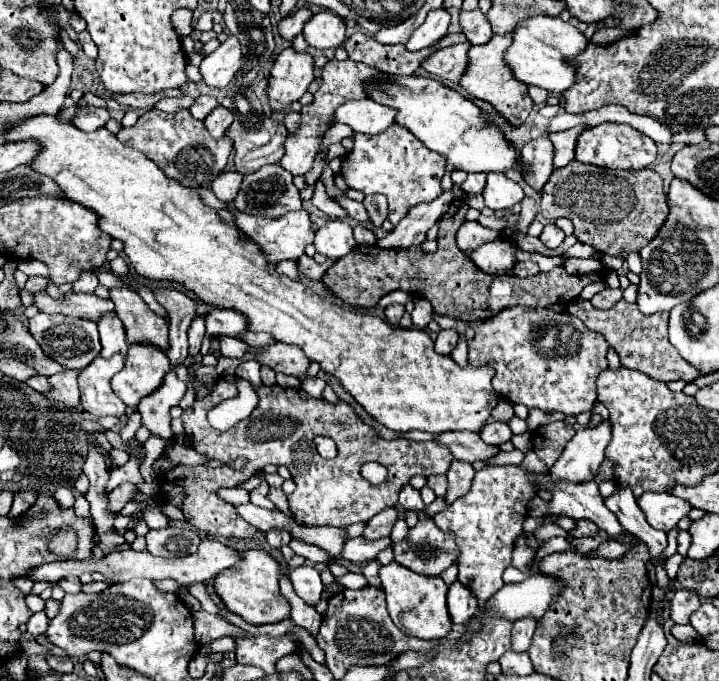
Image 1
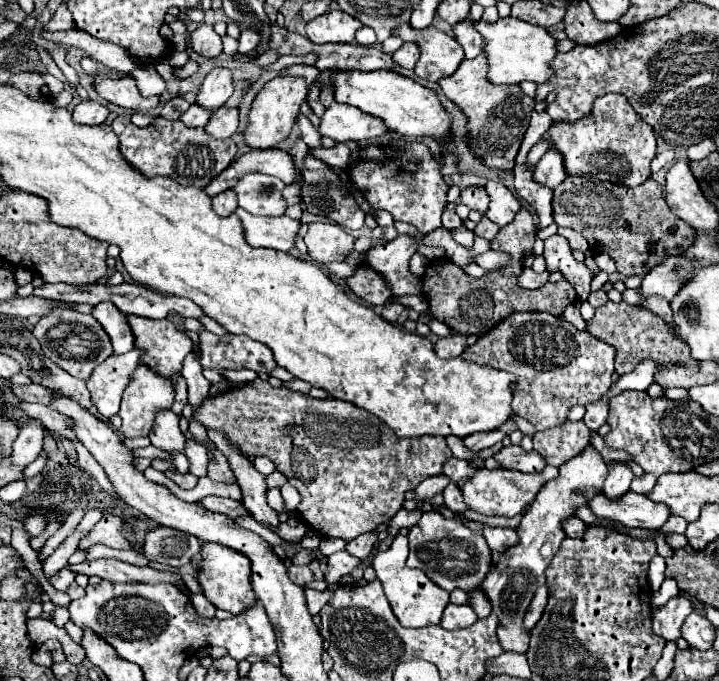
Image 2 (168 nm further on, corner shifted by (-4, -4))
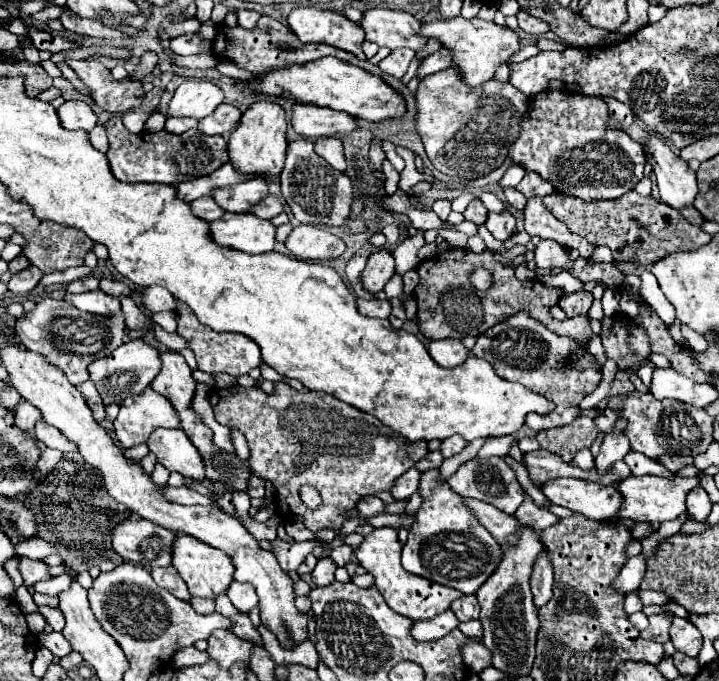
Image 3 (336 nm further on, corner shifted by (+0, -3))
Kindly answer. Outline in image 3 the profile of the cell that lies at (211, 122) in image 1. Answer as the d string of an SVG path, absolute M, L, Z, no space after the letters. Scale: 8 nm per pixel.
M221 103L215 113L199 121L199 131L205 135L227 135L235 129L235 125L241 119L241 111L235 105Z

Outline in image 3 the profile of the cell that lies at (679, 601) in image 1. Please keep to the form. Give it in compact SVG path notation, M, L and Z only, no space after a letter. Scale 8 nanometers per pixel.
M657 613L649 617L649 627L641 631L641 637L657 641L657 643L667 643L669 641L669 625L673 621L673 613Z

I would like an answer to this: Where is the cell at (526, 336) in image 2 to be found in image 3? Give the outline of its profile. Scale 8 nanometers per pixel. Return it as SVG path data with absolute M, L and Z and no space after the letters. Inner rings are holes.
M519 311L517 315L507 317L499 325L479 335L475 347L469 353L471 357L489 361L499 377L507 381L517 381L555 403L553 413L529 413L529 417L525 417L525 425L529 425L533 431L553 429L571 423L579 415L581 399L589 395L601 381L601 365L587 349L581 349L577 341L569 341L569 337L561 337L549 331L527 311ZM565 359L571 359L571 363L563 363Z

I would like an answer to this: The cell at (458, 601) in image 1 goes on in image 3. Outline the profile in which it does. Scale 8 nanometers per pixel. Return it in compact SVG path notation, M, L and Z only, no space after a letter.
M447 609L445 613L439 613L433 619L425 619L425 621L415 621L411 635L417 637L417 641L433 641L433 639L441 639L447 633L451 633L451 629L459 627L457 617L453 617L451 609Z

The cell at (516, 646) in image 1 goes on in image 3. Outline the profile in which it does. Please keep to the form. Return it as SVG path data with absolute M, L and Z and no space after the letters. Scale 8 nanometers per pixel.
M545 551L535 563L535 569L531 575L531 591L533 591L533 603L537 609L541 609L553 595L553 567Z

